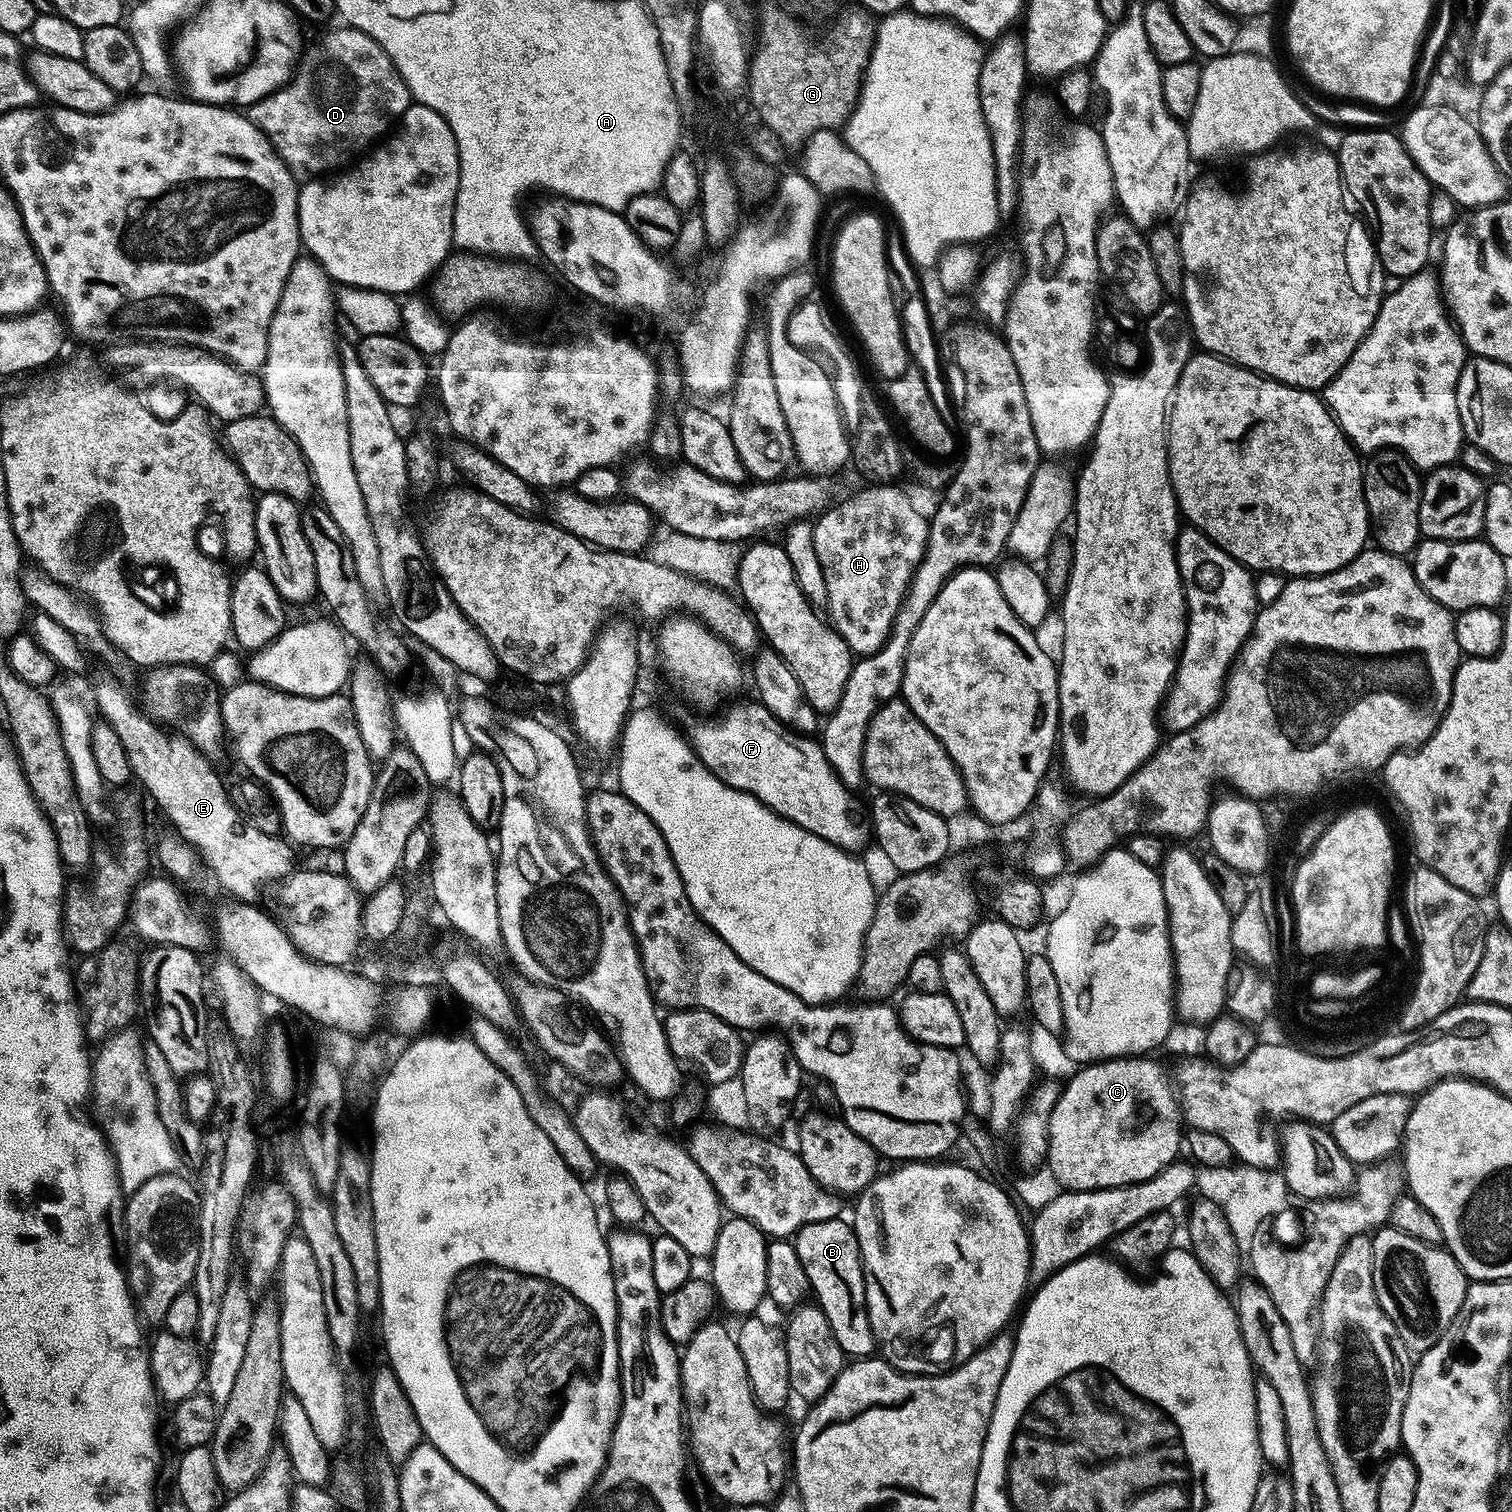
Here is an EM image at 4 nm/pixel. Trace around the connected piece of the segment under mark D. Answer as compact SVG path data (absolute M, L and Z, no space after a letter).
M339 27L334 29L333 32L326 33L313 48L305 47L294 69L294 75L288 83L284 87L279 88L277 92L271 92L269 96L262 98L257 104L251 105L246 112L248 119L254 121L260 127L261 132L268 135L272 149L284 159L285 164L292 171L292 175L297 178L320 178L325 174L332 174L337 170L343 169L353 159L351 156L355 152L361 151L360 153L363 153L369 146L375 145L393 127L394 122L399 121L409 104L413 103L412 95L406 86L406 82L400 77L398 70L392 67L392 59L382 50L382 46L378 46L378 42L374 42L374 38L370 38L365 32L360 32L356 28Z

